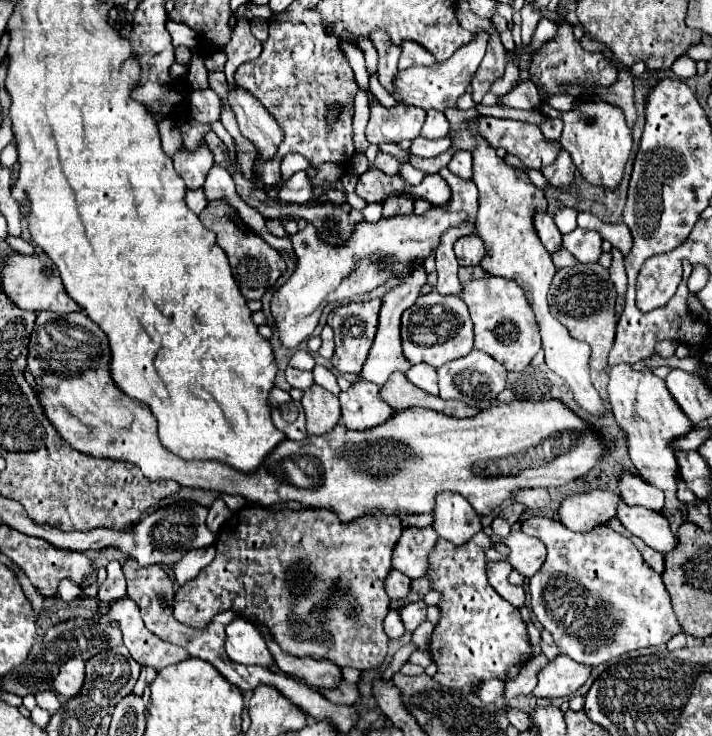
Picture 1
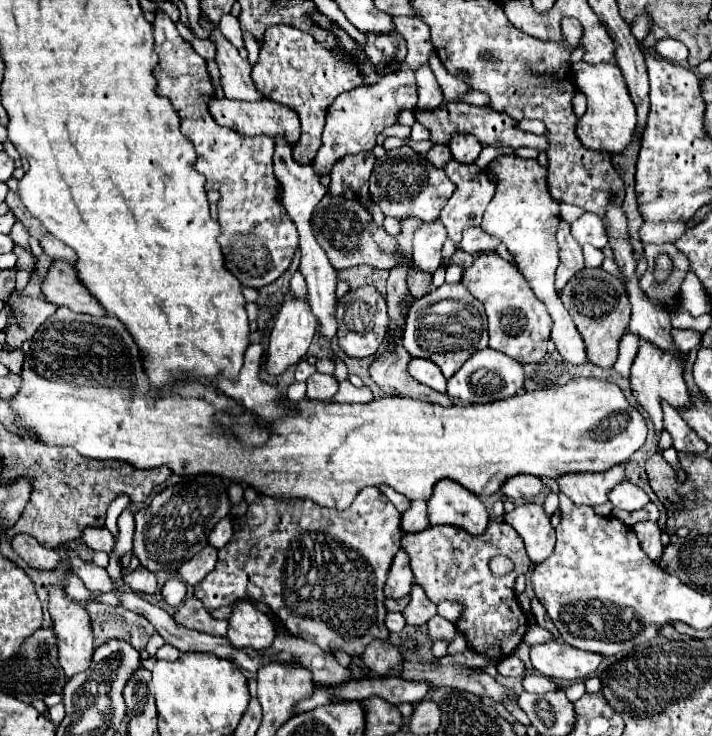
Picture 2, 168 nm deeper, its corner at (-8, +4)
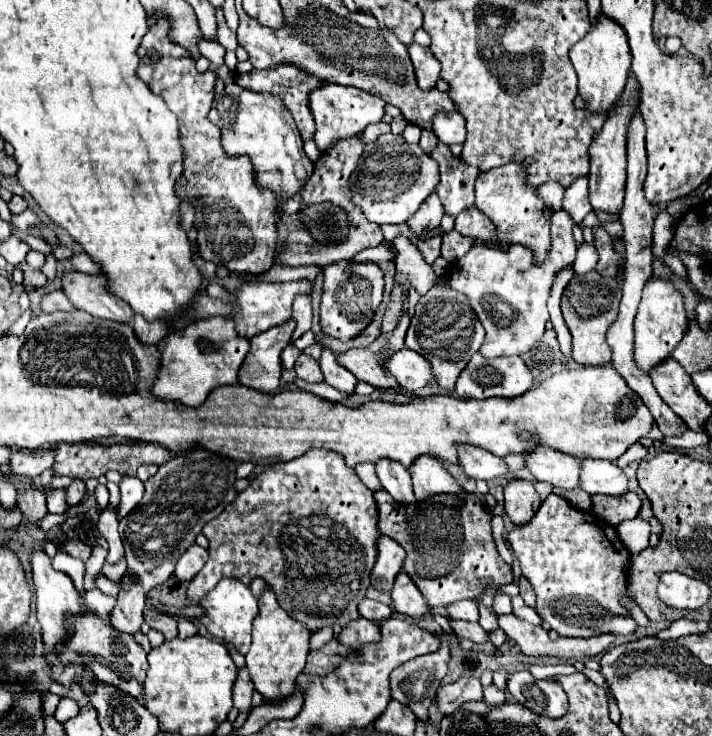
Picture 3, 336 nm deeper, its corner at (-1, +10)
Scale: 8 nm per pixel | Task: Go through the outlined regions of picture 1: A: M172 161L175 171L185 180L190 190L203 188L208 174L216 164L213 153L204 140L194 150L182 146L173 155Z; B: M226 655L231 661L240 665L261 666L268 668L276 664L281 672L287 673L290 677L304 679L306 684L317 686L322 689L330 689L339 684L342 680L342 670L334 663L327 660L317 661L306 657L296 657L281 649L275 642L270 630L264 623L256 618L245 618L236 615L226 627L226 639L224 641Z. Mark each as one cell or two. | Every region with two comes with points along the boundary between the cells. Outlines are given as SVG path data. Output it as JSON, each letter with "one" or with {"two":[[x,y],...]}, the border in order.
{"A":"one","B":{"two":[[247,619],[264,638],[274,663]]}}

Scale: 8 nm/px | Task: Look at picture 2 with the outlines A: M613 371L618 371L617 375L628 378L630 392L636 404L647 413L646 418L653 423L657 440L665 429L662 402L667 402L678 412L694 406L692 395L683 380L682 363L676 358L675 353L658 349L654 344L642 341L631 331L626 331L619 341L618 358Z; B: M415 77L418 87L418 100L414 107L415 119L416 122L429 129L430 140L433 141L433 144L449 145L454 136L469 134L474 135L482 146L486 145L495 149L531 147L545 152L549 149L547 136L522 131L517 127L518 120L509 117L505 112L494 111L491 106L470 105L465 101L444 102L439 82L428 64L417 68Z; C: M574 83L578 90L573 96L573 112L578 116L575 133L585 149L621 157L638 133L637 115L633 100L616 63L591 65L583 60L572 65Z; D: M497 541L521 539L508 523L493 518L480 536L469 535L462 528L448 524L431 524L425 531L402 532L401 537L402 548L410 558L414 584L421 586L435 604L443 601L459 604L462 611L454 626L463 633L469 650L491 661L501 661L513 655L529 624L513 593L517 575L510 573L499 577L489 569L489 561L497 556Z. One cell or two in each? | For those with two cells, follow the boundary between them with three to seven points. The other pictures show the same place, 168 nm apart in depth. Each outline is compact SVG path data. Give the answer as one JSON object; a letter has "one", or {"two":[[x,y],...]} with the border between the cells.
{"A":{"two":[[642,341],[630,365],[628,377]]},"B":{"two":[[444,102],[435,110],[414,111]]},"C":{"two":[[578,90],[585,95],[584,113],[578,118]]},"D":"one"}

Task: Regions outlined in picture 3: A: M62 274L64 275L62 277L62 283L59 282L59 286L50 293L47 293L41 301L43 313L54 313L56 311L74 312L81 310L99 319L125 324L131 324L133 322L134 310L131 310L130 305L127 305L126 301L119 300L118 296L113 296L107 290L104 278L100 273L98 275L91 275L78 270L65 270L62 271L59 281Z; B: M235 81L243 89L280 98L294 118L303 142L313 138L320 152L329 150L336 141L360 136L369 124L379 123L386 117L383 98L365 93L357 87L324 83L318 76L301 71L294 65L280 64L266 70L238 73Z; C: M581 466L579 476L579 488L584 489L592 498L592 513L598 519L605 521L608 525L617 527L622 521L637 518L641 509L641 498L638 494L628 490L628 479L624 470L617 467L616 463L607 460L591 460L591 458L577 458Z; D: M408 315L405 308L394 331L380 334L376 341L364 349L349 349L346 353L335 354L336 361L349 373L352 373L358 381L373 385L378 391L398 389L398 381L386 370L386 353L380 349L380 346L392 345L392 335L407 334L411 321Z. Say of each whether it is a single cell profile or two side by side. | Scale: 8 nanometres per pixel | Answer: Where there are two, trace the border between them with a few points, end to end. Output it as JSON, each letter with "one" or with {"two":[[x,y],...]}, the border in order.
{"A":{"two":[[60,286],[62,292],[76,310]]},"B":{"two":[[323,82],[308,94],[308,108],[314,122],[313,137]]},"C":{"two":[[628,490],[620,495],[595,493],[591,496]]},"D":"one"}

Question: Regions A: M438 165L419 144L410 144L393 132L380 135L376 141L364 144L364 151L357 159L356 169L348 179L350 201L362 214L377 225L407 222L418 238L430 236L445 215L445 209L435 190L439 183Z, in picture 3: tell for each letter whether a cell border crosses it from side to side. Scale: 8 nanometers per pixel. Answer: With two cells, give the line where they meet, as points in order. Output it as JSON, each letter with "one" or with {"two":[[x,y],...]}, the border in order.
{"A":{"two":[[434,192],[417,208],[407,221]]}}

